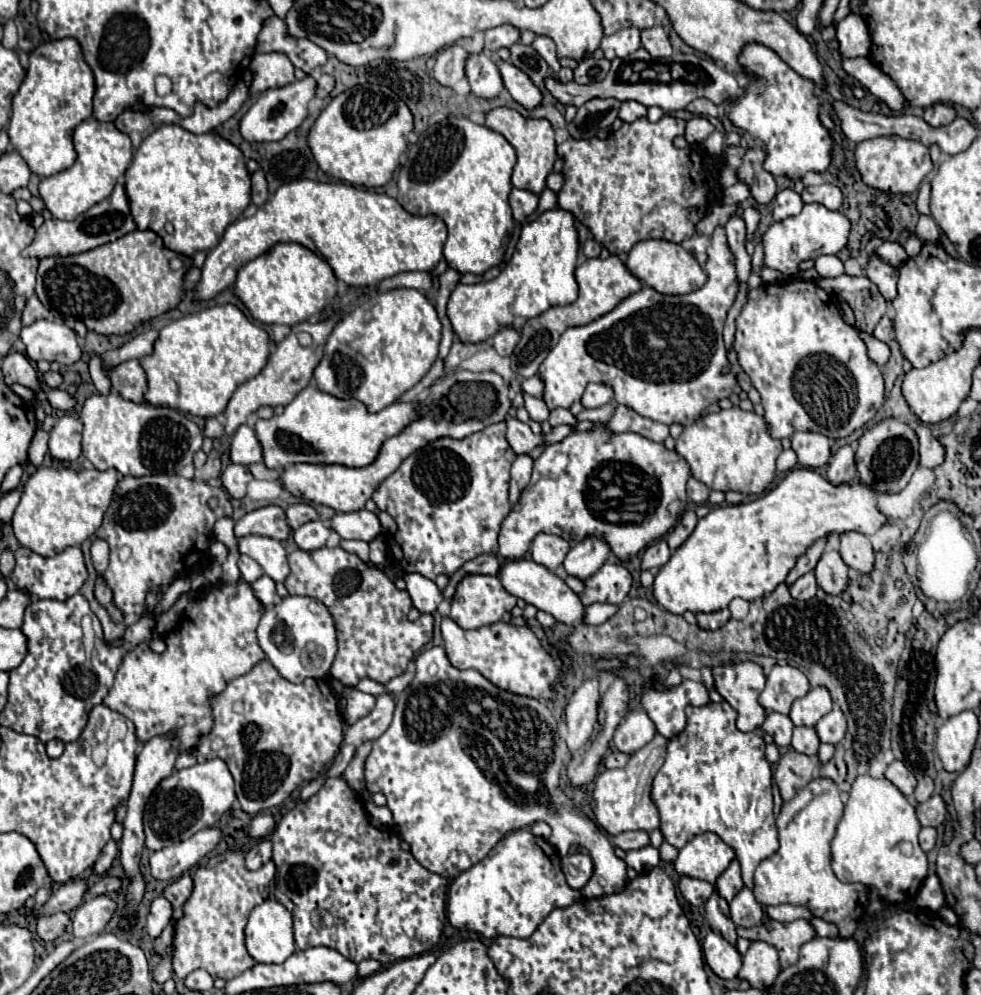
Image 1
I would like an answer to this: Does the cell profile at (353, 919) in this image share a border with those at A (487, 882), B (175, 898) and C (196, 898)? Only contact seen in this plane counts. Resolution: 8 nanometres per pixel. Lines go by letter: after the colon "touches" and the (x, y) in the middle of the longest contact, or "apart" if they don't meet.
A: touches (445, 901)
B: apart
C: touches (275, 870)

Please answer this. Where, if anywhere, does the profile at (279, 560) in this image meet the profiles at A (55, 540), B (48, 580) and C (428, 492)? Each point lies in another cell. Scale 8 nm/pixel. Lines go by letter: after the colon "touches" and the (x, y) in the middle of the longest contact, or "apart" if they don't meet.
A: apart
B: apart
C: apart

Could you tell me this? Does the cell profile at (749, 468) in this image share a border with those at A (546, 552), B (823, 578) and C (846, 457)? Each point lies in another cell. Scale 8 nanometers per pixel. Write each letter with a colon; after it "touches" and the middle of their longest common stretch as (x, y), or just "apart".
A: apart
B: apart
C: apart

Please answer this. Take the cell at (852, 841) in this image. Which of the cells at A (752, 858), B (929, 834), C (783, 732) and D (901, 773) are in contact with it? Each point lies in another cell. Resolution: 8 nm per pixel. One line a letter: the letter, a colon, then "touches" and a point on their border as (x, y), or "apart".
A: apart
B: touches (918, 842)
C: apart
D: touches (897, 788)

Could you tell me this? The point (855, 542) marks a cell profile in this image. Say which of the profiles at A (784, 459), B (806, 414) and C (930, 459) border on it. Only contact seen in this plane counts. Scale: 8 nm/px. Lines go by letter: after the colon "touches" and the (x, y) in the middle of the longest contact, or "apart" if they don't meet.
A: apart
B: apart
C: apart

